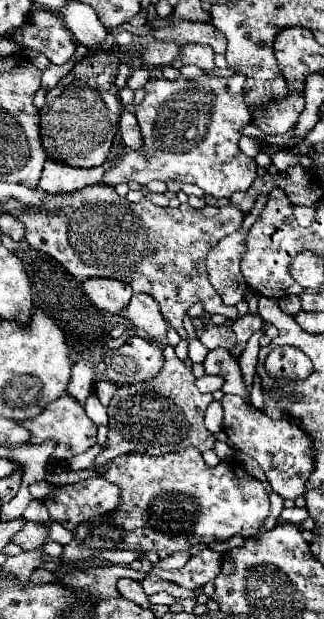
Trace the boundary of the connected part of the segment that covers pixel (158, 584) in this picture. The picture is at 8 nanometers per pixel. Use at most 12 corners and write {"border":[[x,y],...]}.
{"border":[[144,578],[144,592],[168,592],[178,600],[192,598],[194,592],[178,588],[174,582],[156,578]]}

